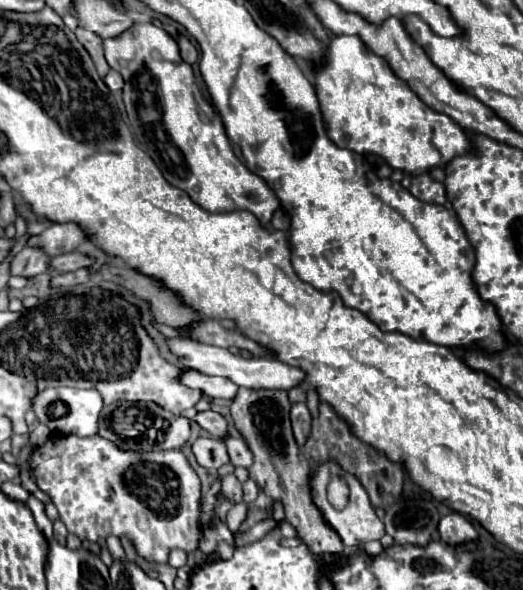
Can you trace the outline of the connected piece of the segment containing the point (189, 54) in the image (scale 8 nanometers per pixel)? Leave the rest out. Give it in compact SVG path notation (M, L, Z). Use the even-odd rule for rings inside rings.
M178 37L178 47L180 47L180 53L182 53L182 59L186 61L186 63L196 63L196 59L198 59L198 51L196 51L196 47L190 43L190 39L188 37Z

